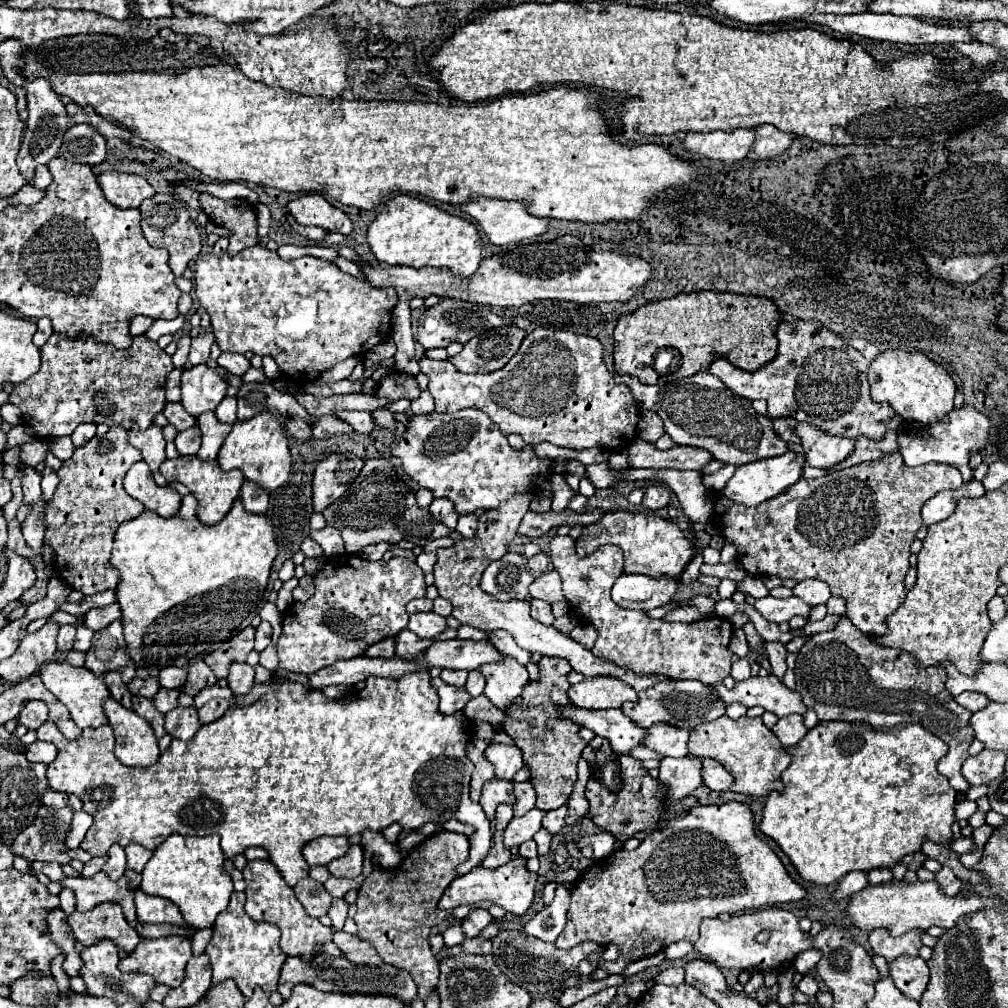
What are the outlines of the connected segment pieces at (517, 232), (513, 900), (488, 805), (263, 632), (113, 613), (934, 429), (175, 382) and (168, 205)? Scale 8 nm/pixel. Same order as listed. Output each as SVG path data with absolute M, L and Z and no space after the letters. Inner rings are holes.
M479 199L461 209L481 225L493 245L521 243L523 239L535 239L549 229L549 219L531 215L519 201Z
M513 857L509 863L497 869L485 869L485 867L475 867L469 873L453 879L453 883L447 887L443 893L439 907L441 909L455 909L465 903L477 903L481 899L489 899L497 905L501 905L505 911L513 915L523 915L531 903L533 903L533 893L535 893L535 883L537 883L537 873L531 873L527 869L527 859L525 857Z
M493 779L493 781L485 783L485 789L483 789L483 795L481 795L479 803L481 803L485 815L489 819L493 819L497 805L501 805L501 803L513 805L515 803L513 783L511 781L501 781L501 779Z
M261 621L261 625L257 627L257 633L255 633L255 649L263 651L269 643L271 643L271 625L267 621Z
M113 603L113 605L107 605L107 607L95 607L89 613L85 613L85 625L93 631L99 631L119 617L121 617L119 603Z
M963 405L959 409L953 409L949 413L949 421L937 421L937 423L929 423L925 425L927 427L927 435L921 437L917 435L917 425L913 423L907 423L899 433L899 453L903 457L903 461L909 465L909 467L917 467L917 465L923 465L923 463L931 463L931 461L937 461L937 463L951 463L953 467L957 467L963 475L963 481L971 481L973 475L969 471L969 457L971 453L975 451L981 451L987 441L989 441L989 429L991 429L991 419L987 413L983 411L977 411L973 405Z
M173 369L169 375L167 375L167 381L165 381L165 397L167 401L179 401L181 397L181 369Z
M151 197L151 199L145 199L139 209L143 217L141 227L143 227L145 239L153 247L165 247L169 251L169 267L175 273L175 277L181 277L189 261L197 259L201 251L201 235L197 231L197 225L191 221L187 209L177 201L159 201L159 197Z

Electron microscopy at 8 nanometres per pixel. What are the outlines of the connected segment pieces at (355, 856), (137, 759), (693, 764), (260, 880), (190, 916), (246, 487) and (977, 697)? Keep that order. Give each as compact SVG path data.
M351 845L343 857L337 857L327 865L331 875L345 879L355 879L361 873L361 867L363 867L363 849L359 845Z
M109 697L103 707L109 725L115 731L115 757L129 767L153 765L159 759L159 749L151 725L113 697Z
M665 757L659 767L659 781L667 787L669 803L691 795L699 785L703 785L701 757Z
M247 861L243 869L243 879L247 883L247 889L245 889L247 915L255 921L275 923L281 929L279 945L287 955L301 955L305 961L311 961L323 967L329 967L329 963L341 955L339 947L331 939L333 929L321 925L319 919L307 915L303 905L295 897L295 891L283 881L281 873L277 871L277 867L273 867L271 861Z
M171 833L147 861L139 889L147 895L173 901L181 909L189 927L211 927L215 915L227 907L233 893L233 881L223 869L223 861L225 853L219 847L219 837L183 837L179 833Z
M245 481L239 495L241 495L243 505L245 505L247 511L251 511L251 513L265 513L267 505L269 505L269 491L259 487L257 483Z
M963 693L961 697L955 697L955 701L957 701L959 705L963 705L963 707L967 707L971 713L981 711L983 707L989 705L987 695L983 695L983 693Z

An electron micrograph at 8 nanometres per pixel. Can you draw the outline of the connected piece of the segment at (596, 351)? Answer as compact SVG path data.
M549 327L535 329L525 335L519 351L513 359L499 371L493 373L459 373L449 361L435 361L423 357L419 361L421 373L429 377L429 391L435 399L437 413L455 413L459 409L477 407L485 411L493 423L499 425L503 435L517 433L525 443L549 441L559 447L569 449L591 449L601 447L607 451L627 449L635 439L635 429L639 421L639 405L631 395L627 385L617 385L613 375L603 361L603 345L587 335L577 335L571 331L557 331Z

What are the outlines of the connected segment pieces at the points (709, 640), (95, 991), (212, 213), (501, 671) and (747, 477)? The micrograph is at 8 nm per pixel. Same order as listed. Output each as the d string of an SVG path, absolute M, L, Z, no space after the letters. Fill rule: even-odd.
M569 535L551 539L551 561L561 575L563 595L571 605L571 615L581 617L597 629L593 655L627 665L639 673L663 673L673 679L697 679L705 685L717 685L731 673L729 641L733 625L729 619L707 617L695 623L667 623L651 619L645 611L625 609L613 603L611 587L623 573L623 551L617 545L603 545L591 557L579 557Z
M101 939L99 943L93 943L93 945L87 945L87 947L81 947L79 951L81 959L83 959L83 967L79 971L79 975L83 977L85 985L87 985L87 991L95 997L109 997L113 999L117 1005L121 1003L127 1003L127 1001L137 1001L137 1003L147 1003L149 1001L149 995L153 991L153 987L157 985L157 981L151 977L151 975L145 975L145 973L121 973L117 963L119 963L119 949L113 941L109 939Z
M201 193L199 197L201 209L209 221L227 229L229 235L229 255L237 255L239 251L253 247L259 243L257 235L257 213L253 205L245 199L233 199L233 201L223 201L217 197L211 197L207 193Z
M505 657L505 663L489 663L485 667L479 667L479 671L487 679L483 693L503 713L509 711L511 705L515 705L523 687L529 683L527 669L513 657Z
M787 451L781 457L771 457L771 459L765 459L765 461L747 463L747 465L737 467L735 475L727 481L723 493L729 499L733 499L733 501L737 501L741 505L757 507L759 503L763 503L767 499L773 499L773 497L785 493L791 485L795 485L803 475L803 467L805 467L805 457L795 453L795 451Z

